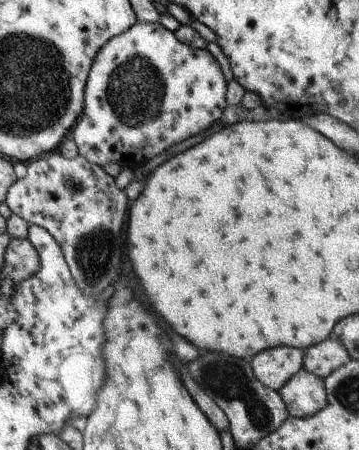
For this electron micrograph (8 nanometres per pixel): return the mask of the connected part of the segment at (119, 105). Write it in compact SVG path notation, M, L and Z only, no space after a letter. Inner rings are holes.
M135 21L129 29L112 37L106 44L103 44L101 49L98 49L98 52L92 59L91 67L88 76L86 77L86 82L84 83L82 112L76 119L74 127L70 129L69 134L76 145L78 155L81 155L86 161L101 167L107 163L117 163L124 168L134 171L138 169L139 166L146 164L156 155L166 151L171 145L181 143L183 139L193 137L193 135L197 135L197 133L207 130L213 122L217 121L222 114L222 111L226 108L225 85L226 82L223 80L219 64L217 64L217 61L205 48L192 48L177 41L174 32L165 29L158 22L151 23Z

